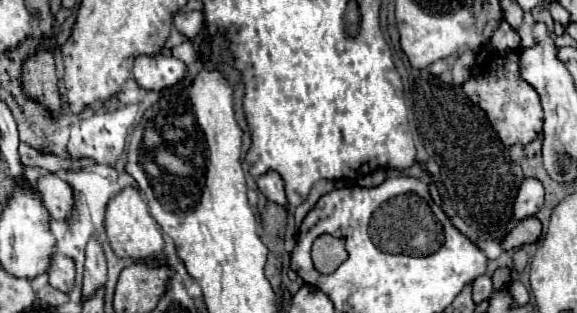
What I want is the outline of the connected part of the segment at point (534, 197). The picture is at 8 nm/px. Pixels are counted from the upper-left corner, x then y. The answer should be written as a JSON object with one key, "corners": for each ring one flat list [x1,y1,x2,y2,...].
{"corners":[[524,179,518,197,514,201,514,219,526,219,540,211,544,205,544,187,538,179]]}

